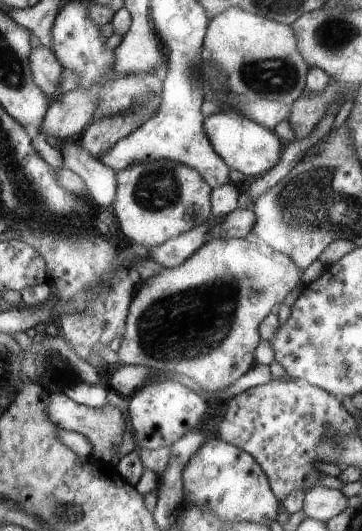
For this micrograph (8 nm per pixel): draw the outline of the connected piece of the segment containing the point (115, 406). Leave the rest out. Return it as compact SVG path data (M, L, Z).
M49 391L49 394L50 403L48 403L46 409L57 428L76 431L76 433L82 433L84 437L88 437L88 441L92 441L92 456L101 458L102 461L111 462L118 455L118 450L122 445L122 438L125 435L124 429L127 428L127 413L124 402L111 397L102 409L94 409L72 401L63 392L56 394Z

